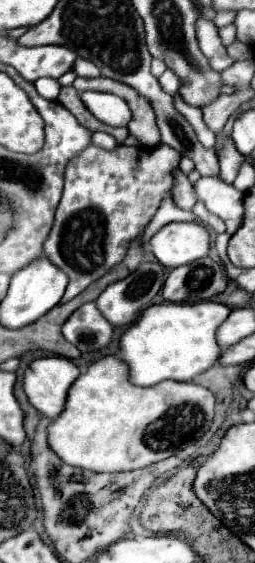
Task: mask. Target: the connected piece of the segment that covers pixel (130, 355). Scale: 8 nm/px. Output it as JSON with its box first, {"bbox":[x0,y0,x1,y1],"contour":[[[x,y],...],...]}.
{"bbox":[119,302,229,386],"contour":[[[217,302],[159,304],[145,308],[135,324],[125,328],[119,340],[119,358],[129,368],[131,384],[153,386],[163,380],[189,382],[193,376],[211,368],[221,354],[215,330],[229,312],[227,306]]]}

